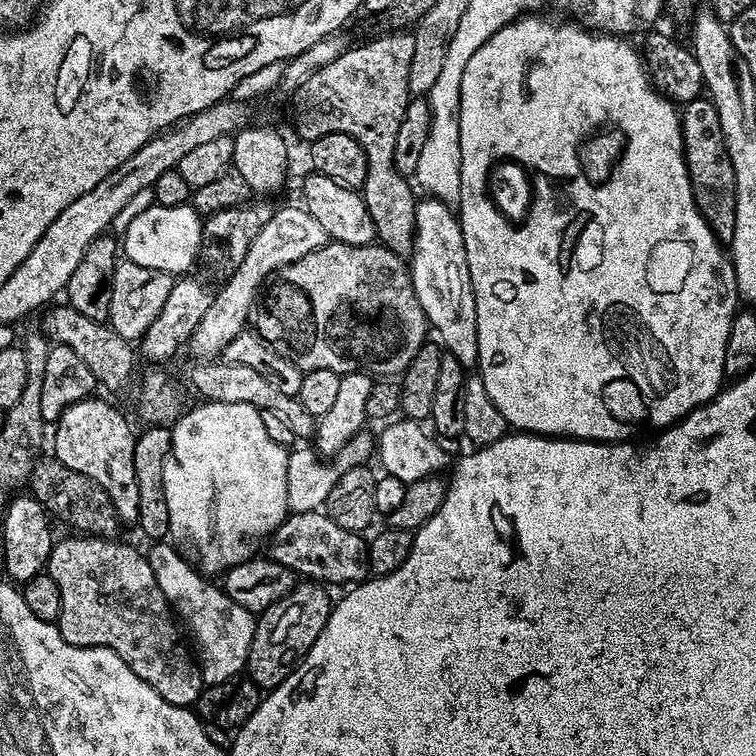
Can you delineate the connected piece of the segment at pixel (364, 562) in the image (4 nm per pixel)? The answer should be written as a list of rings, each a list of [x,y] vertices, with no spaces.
[[[327,511],[289,515],[283,526],[270,537],[267,559],[286,566],[297,577],[307,578],[325,586],[348,584],[355,586],[369,579],[369,545],[358,532],[342,530],[338,522],[328,517]]]

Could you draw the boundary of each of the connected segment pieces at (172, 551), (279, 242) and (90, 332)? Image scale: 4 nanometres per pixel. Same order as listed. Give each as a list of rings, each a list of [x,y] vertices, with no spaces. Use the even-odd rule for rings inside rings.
[[[168,542],[155,543],[151,551],[147,551],[148,561],[154,576],[158,578],[158,586],[166,596],[171,609],[177,614],[177,617],[184,618],[198,638],[202,649],[206,650],[201,660],[201,672],[204,676],[204,683],[207,687],[215,684],[221,684],[226,680],[237,679],[247,667],[250,646],[253,645],[254,634],[256,633],[257,617],[242,606],[238,606],[221,587],[216,587],[209,579],[201,576],[197,570],[179,552]],[[216,656],[222,656],[222,664],[216,664]]]
[[[299,207],[280,208],[274,212],[270,222],[254,238],[241,269],[226,281],[221,287],[224,289],[215,293],[213,305],[202,319],[190,343],[191,350],[196,351],[200,358],[219,357],[236,338],[246,332],[249,327],[248,319],[252,316],[252,307],[256,304],[256,295],[264,283],[267,285],[281,269],[322,250],[330,242],[326,230],[322,228],[322,222],[311,216],[307,207]]]
[[[68,304],[56,308],[44,320],[41,331],[57,347],[68,348],[83,359],[93,371],[97,383],[110,392],[120,392],[131,386],[138,358],[131,341],[122,338],[111,325],[86,318]]]

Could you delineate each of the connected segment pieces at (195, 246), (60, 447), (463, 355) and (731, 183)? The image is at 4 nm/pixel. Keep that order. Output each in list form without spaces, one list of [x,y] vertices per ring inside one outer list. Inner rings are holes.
[[[192,206],[146,210],[131,223],[122,236],[122,252],[127,260],[150,270],[162,270],[173,278],[191,273],[198,264],[204,247],[204,220]]]
[[[96,399],[82,400],[64,412],[57,425],[54,456],[70,470],[98,482],[108,492],[122,523],[135,525],[139,507],[138,480],[134,469],[137,435],[120,411]]]
[[[424,199],[416,206],[416,250],[410,258],[412,285],[431,331],[440,335],[439,343],[447,349],[450,356],[452,351],[453,358],[462,367],[475,369],[480,363],[478,310],[460,217],[443,201]]]
[[[701,98],[683,105],[680,125],[684,131],[684,156],[688,159],[688,169],[692,178],[692,189],[696,198],[696,205],[701,214],[706,218],[714,235],[721,244],[731,245],[737,225],[737,179],[735,178],[734,165],[727,153],[726,140],[722,134],[722,121],[719,110],[715,108],[711,99]]]

